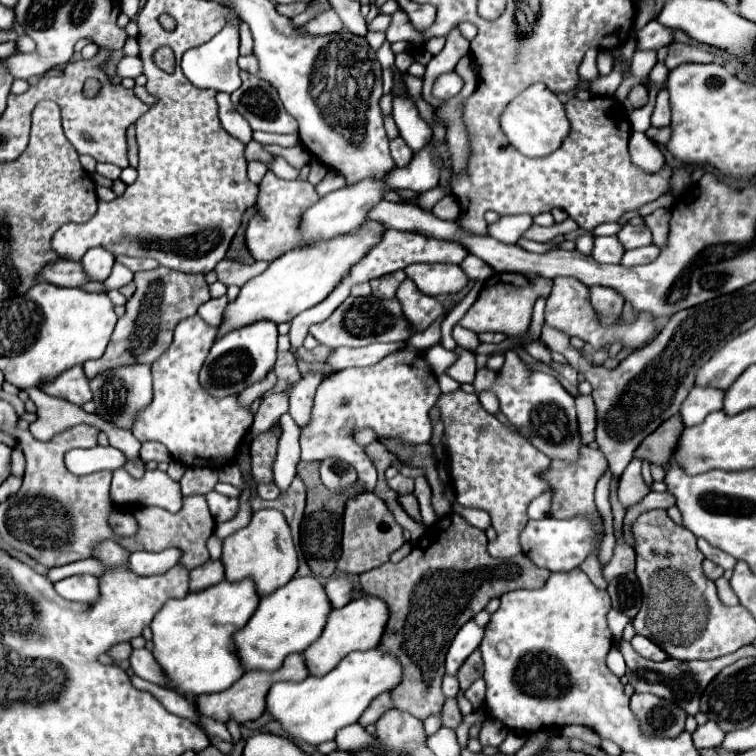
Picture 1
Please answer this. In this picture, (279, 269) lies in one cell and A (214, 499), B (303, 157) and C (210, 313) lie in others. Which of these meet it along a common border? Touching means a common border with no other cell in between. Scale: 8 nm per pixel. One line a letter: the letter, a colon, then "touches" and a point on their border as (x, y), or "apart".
A: apart
B: apart
C: touches (222, 314)

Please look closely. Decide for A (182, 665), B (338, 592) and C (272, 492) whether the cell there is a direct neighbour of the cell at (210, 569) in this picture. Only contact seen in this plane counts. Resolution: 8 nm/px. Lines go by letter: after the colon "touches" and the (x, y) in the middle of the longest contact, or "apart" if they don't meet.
A: touches (208, 586)
B: apart
C: apart

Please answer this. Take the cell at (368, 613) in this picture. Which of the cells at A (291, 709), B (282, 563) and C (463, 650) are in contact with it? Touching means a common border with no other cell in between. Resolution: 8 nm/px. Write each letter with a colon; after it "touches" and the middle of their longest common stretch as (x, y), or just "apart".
A: touches (341, 660)
B: apart
C: apart

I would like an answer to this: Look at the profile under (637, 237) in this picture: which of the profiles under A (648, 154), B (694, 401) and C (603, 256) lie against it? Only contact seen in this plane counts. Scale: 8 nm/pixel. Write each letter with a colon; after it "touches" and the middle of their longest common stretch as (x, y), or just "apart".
A: apart
B: apart
C: touches (620, 242)

